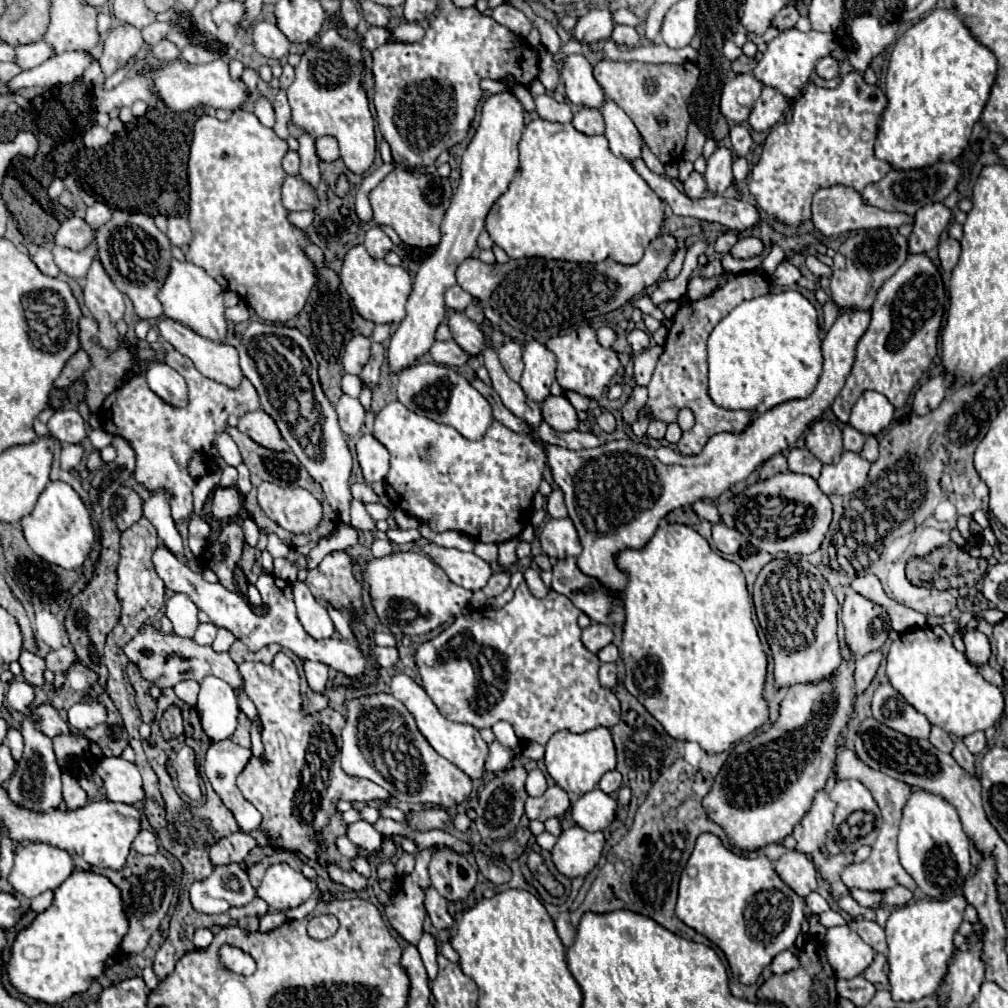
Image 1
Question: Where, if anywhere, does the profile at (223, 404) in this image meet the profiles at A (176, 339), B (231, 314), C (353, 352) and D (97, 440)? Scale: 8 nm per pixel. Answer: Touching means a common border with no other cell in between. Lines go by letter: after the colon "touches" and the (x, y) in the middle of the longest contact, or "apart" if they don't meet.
A: touches (206, 375)
B: apart
C: apart
D: touches (106, 431)

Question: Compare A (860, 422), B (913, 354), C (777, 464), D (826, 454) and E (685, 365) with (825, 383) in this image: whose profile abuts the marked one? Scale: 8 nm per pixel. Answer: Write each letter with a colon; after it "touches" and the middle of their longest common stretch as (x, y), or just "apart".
A: apart
B: touches (854, 358)
C: touches (771, 457)
D: touches (811, 424)
E: touches (713, 435)

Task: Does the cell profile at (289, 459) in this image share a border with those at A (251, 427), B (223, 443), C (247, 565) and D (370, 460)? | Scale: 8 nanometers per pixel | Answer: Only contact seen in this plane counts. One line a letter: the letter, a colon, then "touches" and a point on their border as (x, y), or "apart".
A: touches (258, 443)
B: touches (235, 443)
C: apart
D: apart

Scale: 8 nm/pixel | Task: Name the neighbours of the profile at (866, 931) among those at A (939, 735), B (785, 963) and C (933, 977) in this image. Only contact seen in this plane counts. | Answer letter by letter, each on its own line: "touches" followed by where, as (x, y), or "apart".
A: apart
B: apart
C: touches (886, 941)

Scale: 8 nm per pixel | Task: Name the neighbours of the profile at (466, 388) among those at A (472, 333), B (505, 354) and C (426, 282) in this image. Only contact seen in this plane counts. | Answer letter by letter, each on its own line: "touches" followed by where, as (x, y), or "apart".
A: apart
B: apart
C: touches (406, 366)

